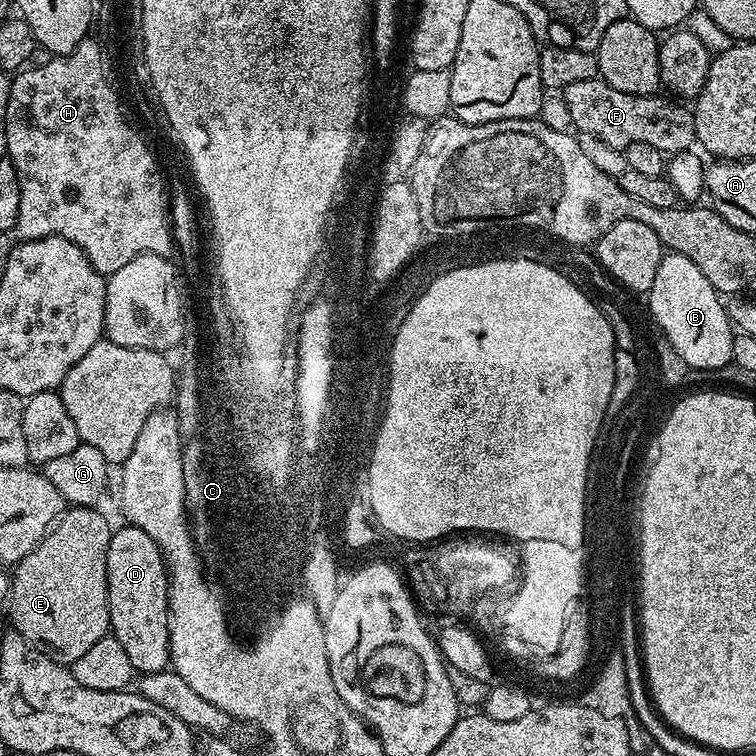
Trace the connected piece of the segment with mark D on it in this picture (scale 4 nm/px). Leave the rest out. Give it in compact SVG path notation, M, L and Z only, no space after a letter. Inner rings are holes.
M131 526L117 527L106 550L106 582L108 583L108 609L110 610L110 632L122 642L127 657L136 674L163 672L169 667L170 626L168 625L168 566L158 550L158 542L146 534L146 530Z

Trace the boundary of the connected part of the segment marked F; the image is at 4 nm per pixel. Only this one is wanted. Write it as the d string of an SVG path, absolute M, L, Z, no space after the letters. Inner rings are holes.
M603 78L571 82L562 89L564 108L572 119L571 127L577 133L585 132L601 140L608 148L627 150L634 142L646 142L654 146L654 150L665 154L687 152L696 144L696 117L693 109L683 108L683 103L667 95L660 95L626 94L626 90L614 90L614 86L607 84Z

